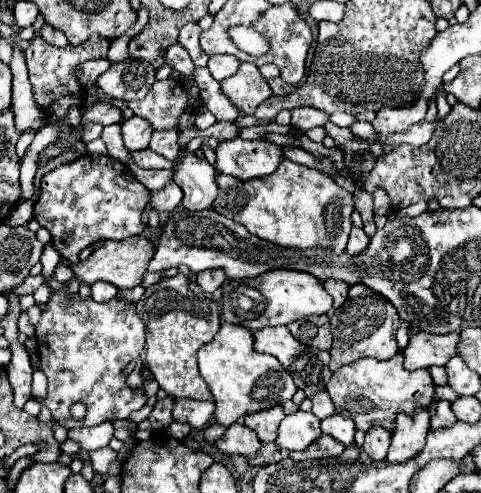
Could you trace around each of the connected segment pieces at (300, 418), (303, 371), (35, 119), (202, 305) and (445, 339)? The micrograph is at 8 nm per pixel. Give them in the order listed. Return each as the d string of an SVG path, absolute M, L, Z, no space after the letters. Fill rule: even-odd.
M298 410L282 420L274 444L280 450L302 450L308 448L308 444L312 444L320 434L320 420L312 412Z
M270 326L270 328L262 328L258 332L252 334L254 336L254 350L264 350L272 356L276 356L280 360L280 364L292 374L296 386L300 390L306 392L306 396L312 396L318 390L324 390L332 372L328 370L328 362L330 362L330 354L322 352L322 350L314 350L314 348L306 348L304 344L300 344L286 326Z
M14 46L10 68L12 68L12 74L14 74L14 80L12 80L12 110L16 114L18 130L24 132L30 126L42 126L44 114L34 104L32 86L28 82L24 52L18 46Z
M176 274L146 288L144 296L136 302L136 312L146 322L146 362L160 388L172 398L212 400L212 394L198 372L196 352L208 344L220 328L216 304L194 294L188 288L188 278Z
M416 332L410 336L404 348L404 368L418 370L430 366L446 366L452 356L456 356L456 344L460 334L426 334Z

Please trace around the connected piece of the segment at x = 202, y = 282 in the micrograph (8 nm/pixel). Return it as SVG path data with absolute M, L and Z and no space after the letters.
M208 270L196 276L196 282L204 292L214 292L216 288L222 286L224 280L226 280L226 274L222 274L222 270Z

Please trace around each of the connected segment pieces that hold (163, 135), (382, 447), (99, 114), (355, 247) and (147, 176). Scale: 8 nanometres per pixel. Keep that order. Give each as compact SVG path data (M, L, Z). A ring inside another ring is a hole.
M154 130L150 148L158 154L162 154L168 160L174 160L178 156L178 130Z
M370 428L370 432L366 434L366 440L364 440L364 452L370 454L370 458L374 460L384 460L386 458L386 452L388 452L388 446L390 446L390 430L386 428Z
M98 102L92 108L86 108L82 112L82 124L84 122L100 122L102 126L108 124L122 124L122 110L114 108L114 104Z
M352 226L352 232L350 232L350 240L348 240L348 254L358 254L358 252L362 252L364 248L366 248L366 244L368 244L368 236L364 234L364 230L362 228L356 228L356 226Z
M130 157L127 165L132 175L150 191L156 191L164 188L168 182L173 180L173 170L171 169L141 169Z

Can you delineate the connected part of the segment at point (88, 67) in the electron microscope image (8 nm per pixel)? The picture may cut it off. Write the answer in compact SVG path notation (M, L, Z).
M106 58L88 60L88 62L84 62L84 64L80 66L80 70L78 70L78 80L80 80L80 84L82 84L86 90L90 90L90 86L96 84L96 78L98 78L102 72L106 72L108 68L110 68L110 62L108 62Z

